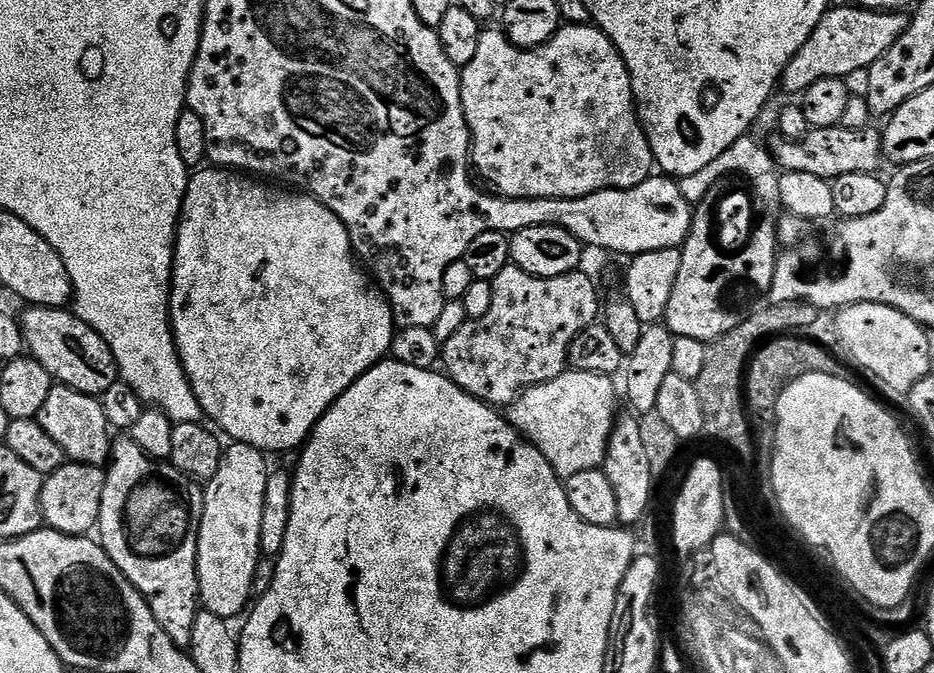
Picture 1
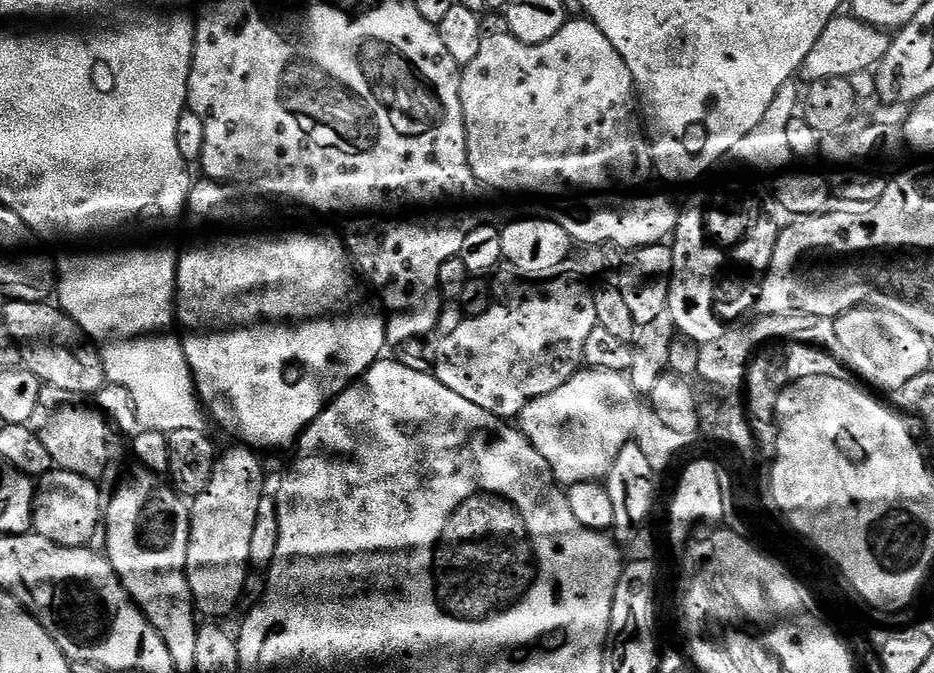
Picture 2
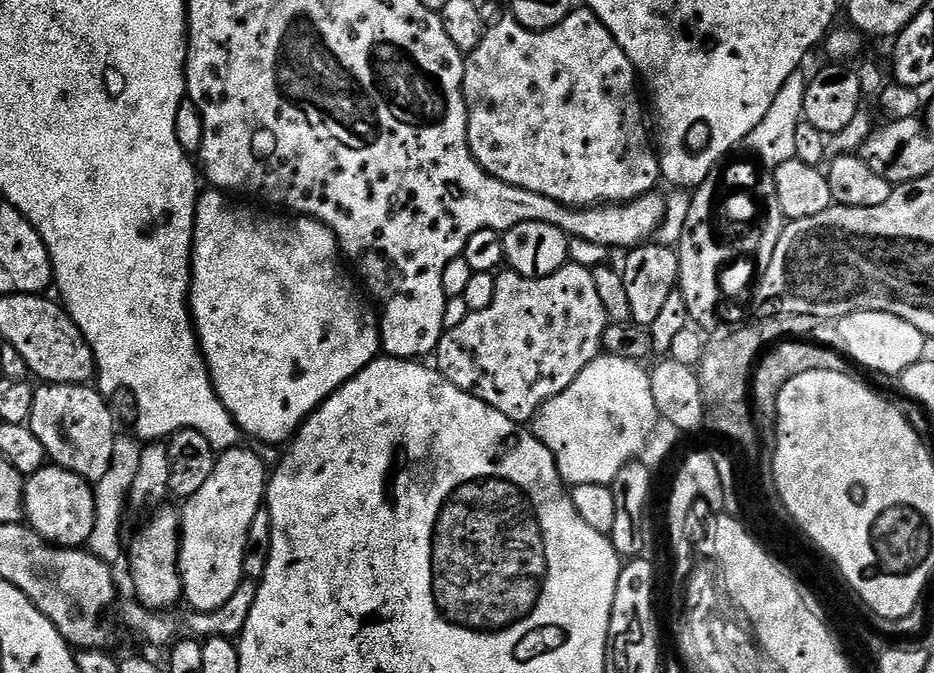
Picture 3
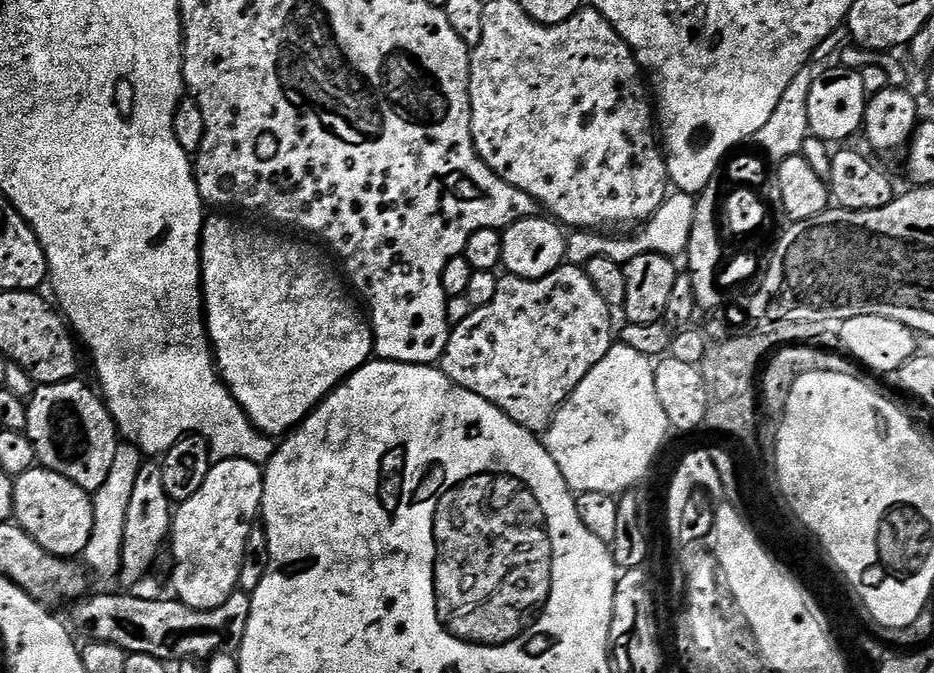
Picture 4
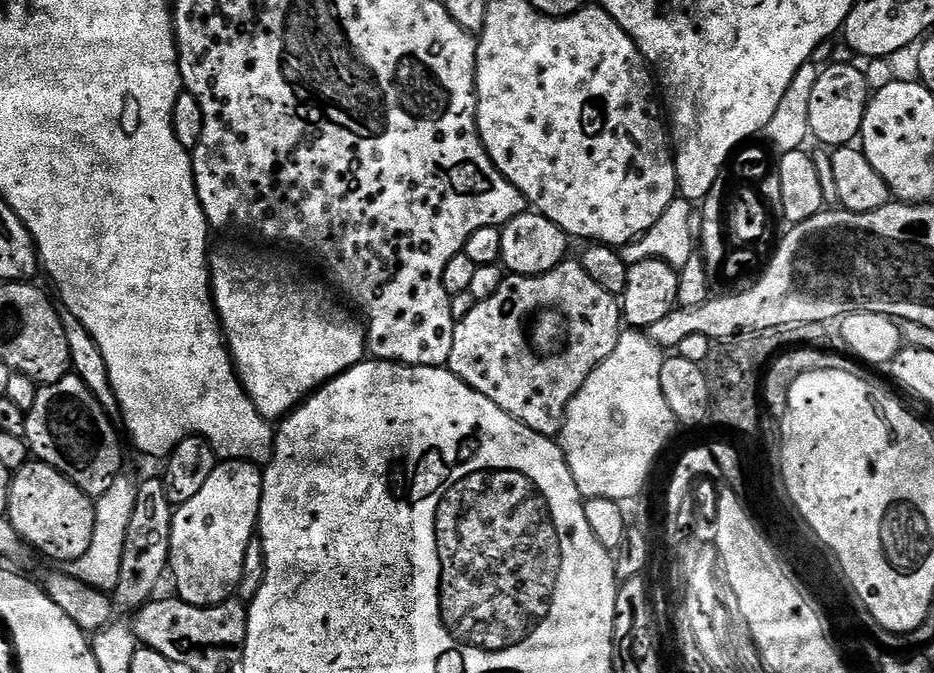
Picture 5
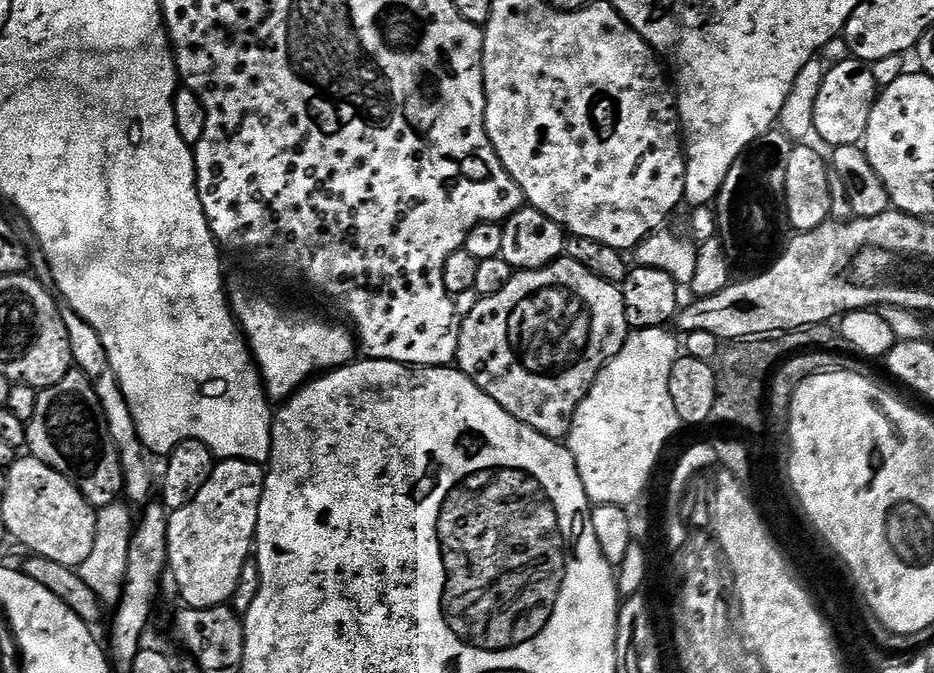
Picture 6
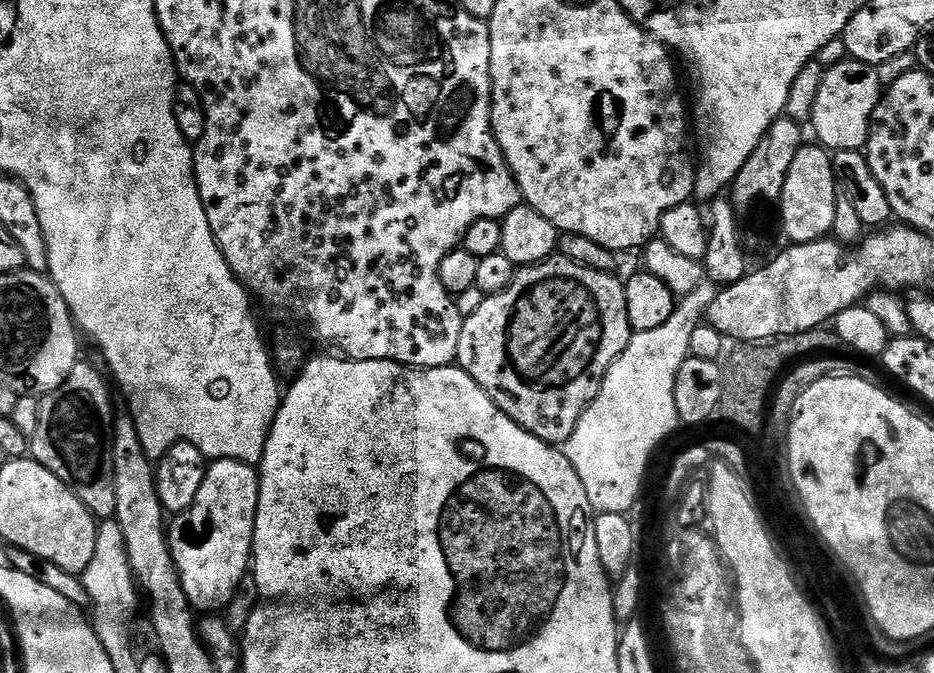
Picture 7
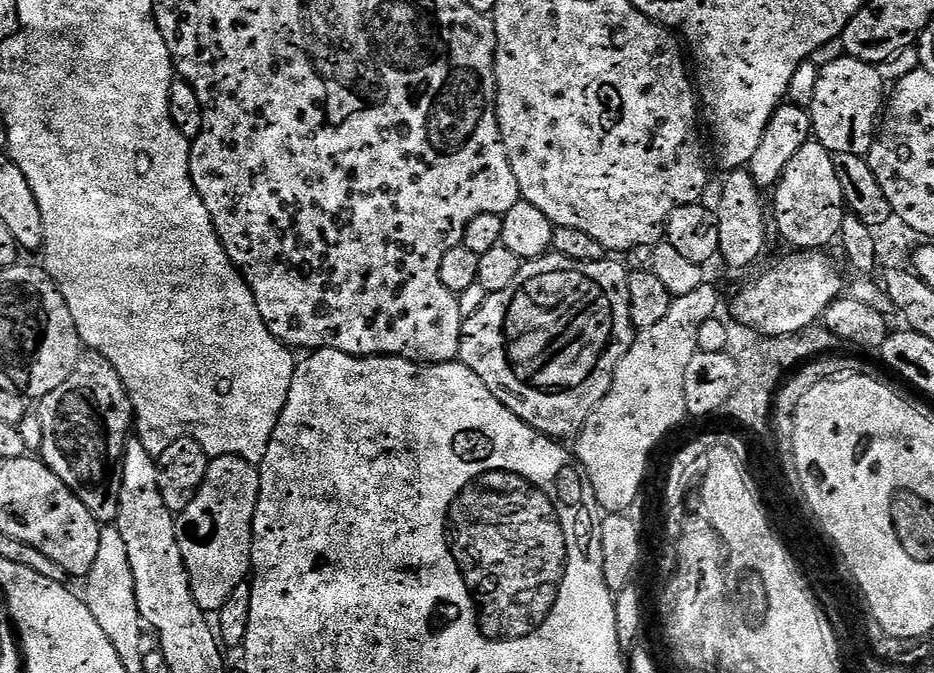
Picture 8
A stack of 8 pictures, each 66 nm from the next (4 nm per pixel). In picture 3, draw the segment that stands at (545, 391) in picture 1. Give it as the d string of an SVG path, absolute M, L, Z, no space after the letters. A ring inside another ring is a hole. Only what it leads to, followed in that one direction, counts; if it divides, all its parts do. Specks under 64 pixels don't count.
M601 354L585 366L582 374L578 374L578 378L574 378L574 382L570 382L562 394L550 398L550 402L540 408L534 421L534 435L550 450L565 485L575 486L586 482L611 485L612 480L618 478L618 470L641 455L658 427L654 394L650 390L652 377L649 369L644 367L643 363L621 356Z

